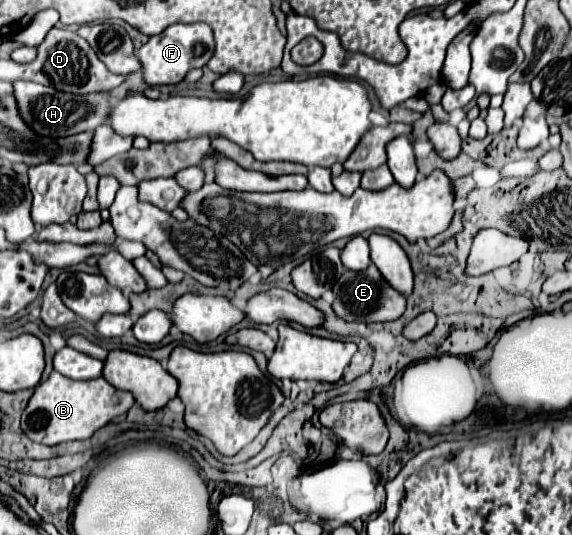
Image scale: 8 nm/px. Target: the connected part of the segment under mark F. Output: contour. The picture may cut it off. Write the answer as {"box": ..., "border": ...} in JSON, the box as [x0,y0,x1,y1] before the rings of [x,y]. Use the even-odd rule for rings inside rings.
{"box":[137,22,215,86],"border":[[[205,22],[193,24],[173,24],[157,36],[151,36],[147,44],[137,50],[137,58],[143,64],[145,82],[151,86],[159,84],[179,84],[189,70],[203,68],[215,52],[213,32]]]}

